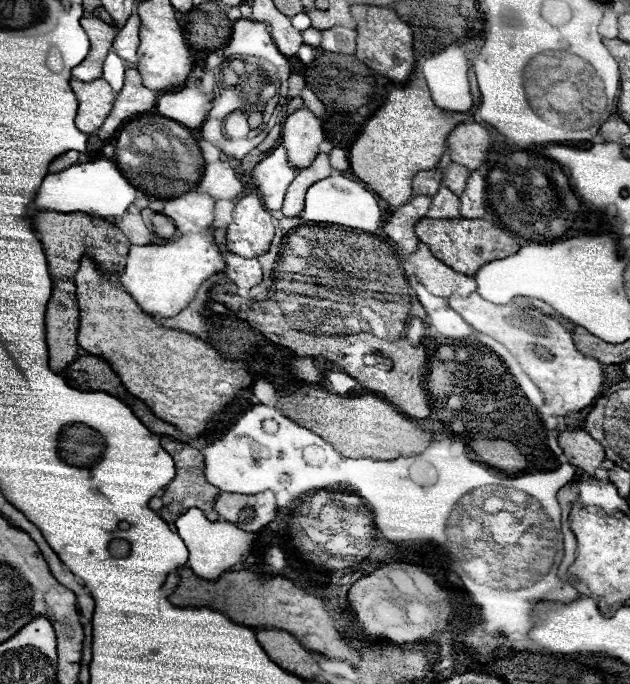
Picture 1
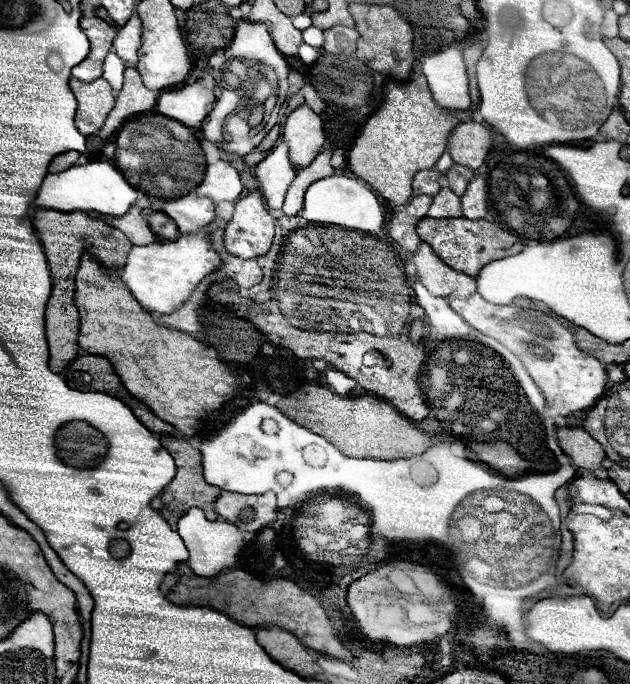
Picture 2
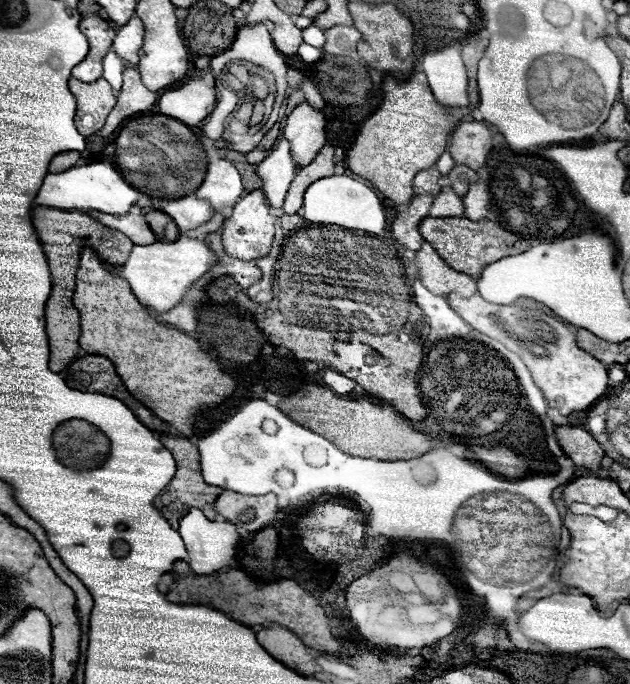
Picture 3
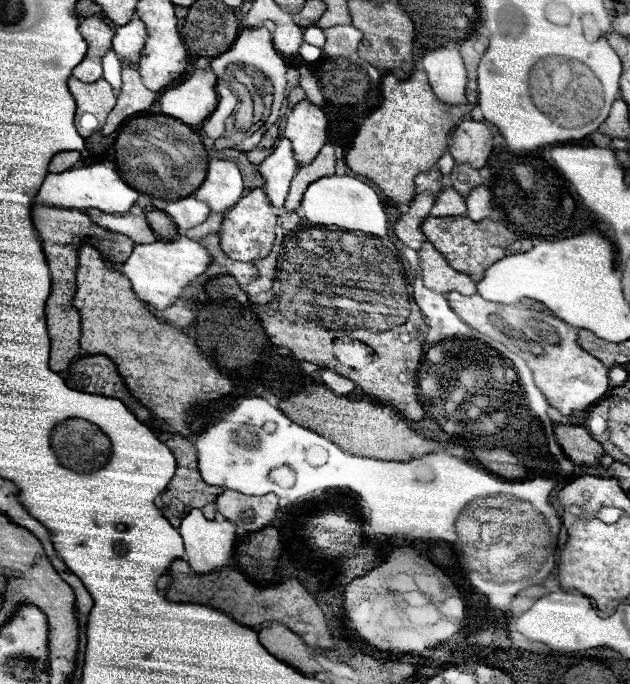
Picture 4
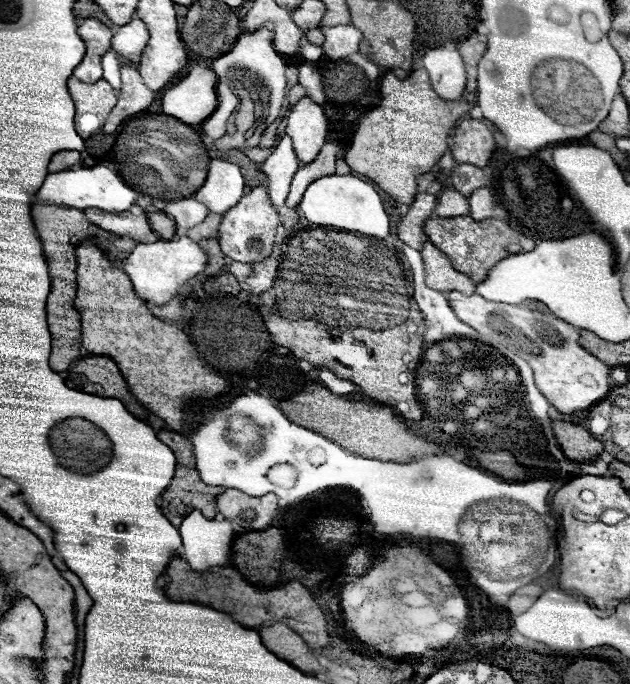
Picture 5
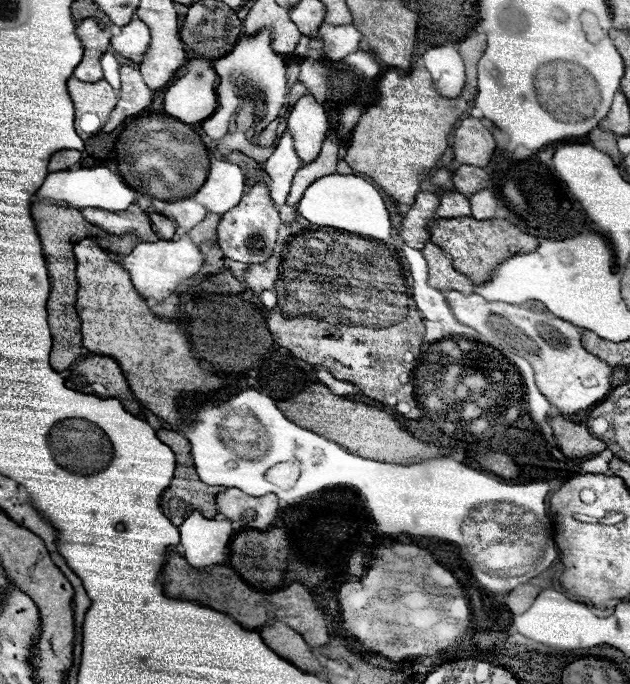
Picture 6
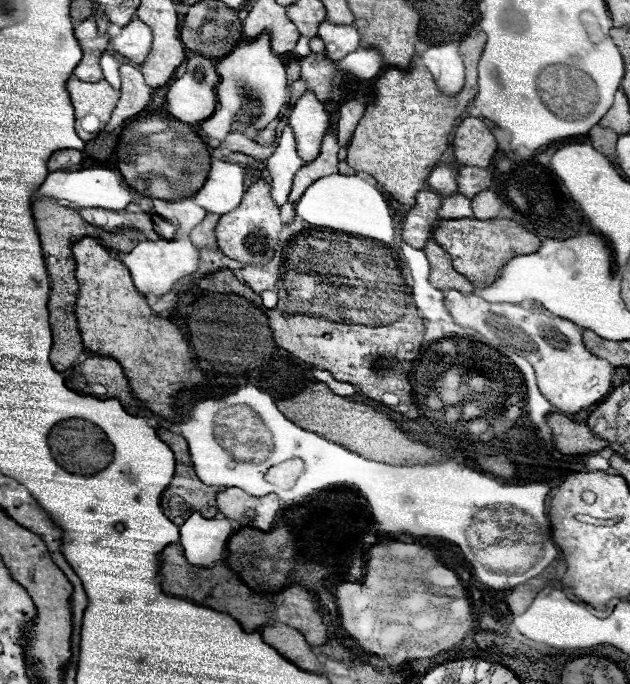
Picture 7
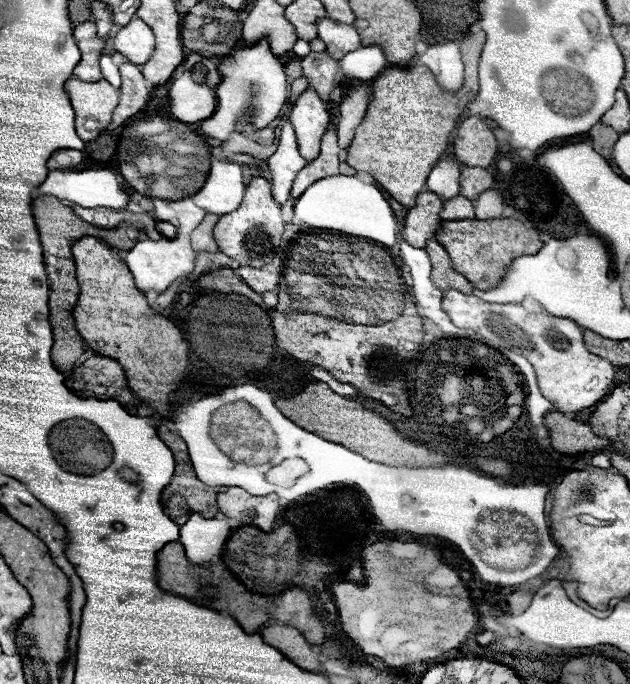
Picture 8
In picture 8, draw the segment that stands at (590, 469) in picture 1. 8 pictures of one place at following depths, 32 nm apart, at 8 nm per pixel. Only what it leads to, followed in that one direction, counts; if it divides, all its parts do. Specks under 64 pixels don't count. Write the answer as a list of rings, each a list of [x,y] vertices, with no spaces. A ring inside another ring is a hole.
[[[552,410],[544,416],[544,424],[550,430],[552,448],[558,452],[576,454],[576,452],[604,448],[610,444],[608,438],[596,436],[588,424],[570,420],[562,412],[556,412],[556,410]]]

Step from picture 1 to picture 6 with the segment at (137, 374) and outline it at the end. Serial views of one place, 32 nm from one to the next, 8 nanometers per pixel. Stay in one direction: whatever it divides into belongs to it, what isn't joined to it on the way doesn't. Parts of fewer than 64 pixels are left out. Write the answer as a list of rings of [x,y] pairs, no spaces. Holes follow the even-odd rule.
[[[84,238],[74,246],[74,256],[78,264],[76,278],[80,284],[76,312],[82,324],[80,330],[84,348],[94,354],[108,354],[114,358],[120,364],[134,396],[156,416],[178,426],[178,398],[188,392],[214,394],[222,388],[220,378],[198,366],[182,330],[150,312],[146,300],[134,290],[130,274],[114,262],[106,250],[102,250],[94,240]]]

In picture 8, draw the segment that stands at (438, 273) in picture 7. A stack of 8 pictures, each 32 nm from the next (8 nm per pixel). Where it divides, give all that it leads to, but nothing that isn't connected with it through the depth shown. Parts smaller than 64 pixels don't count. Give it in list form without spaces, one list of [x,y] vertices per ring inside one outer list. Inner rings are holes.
[[[432,238],[426,248],[428,256],[432,260],[432,282],[436,282],[436,286],[440,286],[440,290],[448,290],[448,286],[456,288],[456,290],[464,290],[466,294],[474,292],[474,286],[452,268],[452,260],[448,256],[448,252],[444,250],[442,244],[438,244],[436,238]]]

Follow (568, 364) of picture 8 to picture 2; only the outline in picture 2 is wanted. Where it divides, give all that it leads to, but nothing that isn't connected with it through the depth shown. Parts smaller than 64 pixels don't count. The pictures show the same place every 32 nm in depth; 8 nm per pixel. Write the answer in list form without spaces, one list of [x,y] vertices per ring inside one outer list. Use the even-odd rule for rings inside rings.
[[[472,294],[468,298],[450,296],[448,302],[472,328],[502,342],[510,352],[514,352],[542,390],[548,406],[556,408],[562,416],[592,406],[604,394],[608,378],[604,364],[576,348],[574,328],[566,328],[556,318],[546,316],[540,310],[490,304],[480,298],[480,294]]]

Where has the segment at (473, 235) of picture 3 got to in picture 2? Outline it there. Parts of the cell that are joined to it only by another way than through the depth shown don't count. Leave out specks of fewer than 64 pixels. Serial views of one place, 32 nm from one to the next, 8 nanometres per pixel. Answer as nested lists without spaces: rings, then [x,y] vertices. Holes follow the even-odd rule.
[[[424,218],[418,224],[418,234],[424,242],[428,242],[448,266],[454,270],[464,270],[464,274],[472,274],[474,278],[478,272],[492,260],[500,260],[506,256],[514,256],[520,250],[524,250],[524,242],[518,240],[518,236],[506,232],[494,222],[488,220],[468,220],[468,218]]]

